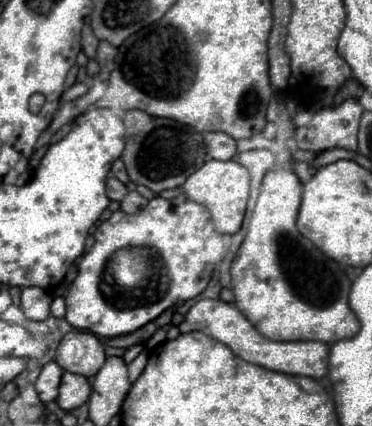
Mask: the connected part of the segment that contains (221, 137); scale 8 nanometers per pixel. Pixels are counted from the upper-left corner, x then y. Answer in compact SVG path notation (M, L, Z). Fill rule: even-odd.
M208 132L204 136L204 146L208 158L214 160L232 160L236 156L236 140L224 132Z

